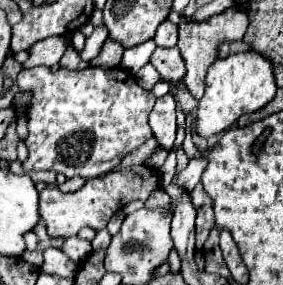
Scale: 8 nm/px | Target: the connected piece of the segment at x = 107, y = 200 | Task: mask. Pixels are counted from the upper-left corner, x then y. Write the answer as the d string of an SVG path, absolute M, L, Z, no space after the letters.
M131 166L125 170L105 174L101 178L95 178L95 180L87 180L87 184L81 190L71 192L71 194L63 194L59 188L47 186L39 194L39 216L45 222L47 234L51 238L75 236L85 226L101 230L107 226L109 218L115 212L119 212L127 202L131 202L131 200L145 202L157 186L159 186L157 172L147 168L147 166Z

